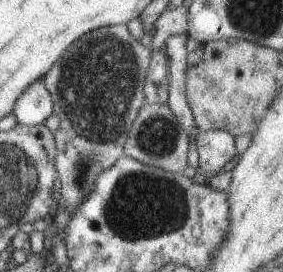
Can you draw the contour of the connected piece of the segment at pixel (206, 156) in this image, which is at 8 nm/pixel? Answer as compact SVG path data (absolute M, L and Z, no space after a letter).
M222 129L199 132L194 141L198 153L197 170L208 177L222 171L234 157L234 142L235 138Z

